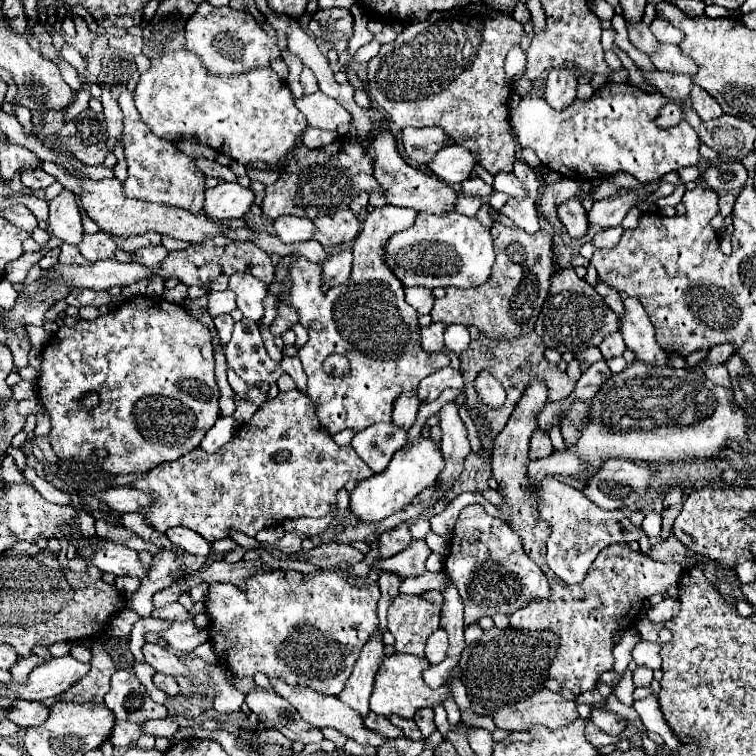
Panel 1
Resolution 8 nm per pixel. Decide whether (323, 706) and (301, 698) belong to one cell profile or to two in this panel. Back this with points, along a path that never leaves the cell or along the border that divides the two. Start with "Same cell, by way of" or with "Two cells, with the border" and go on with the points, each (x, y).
Same cell, by way of (312, 705)

